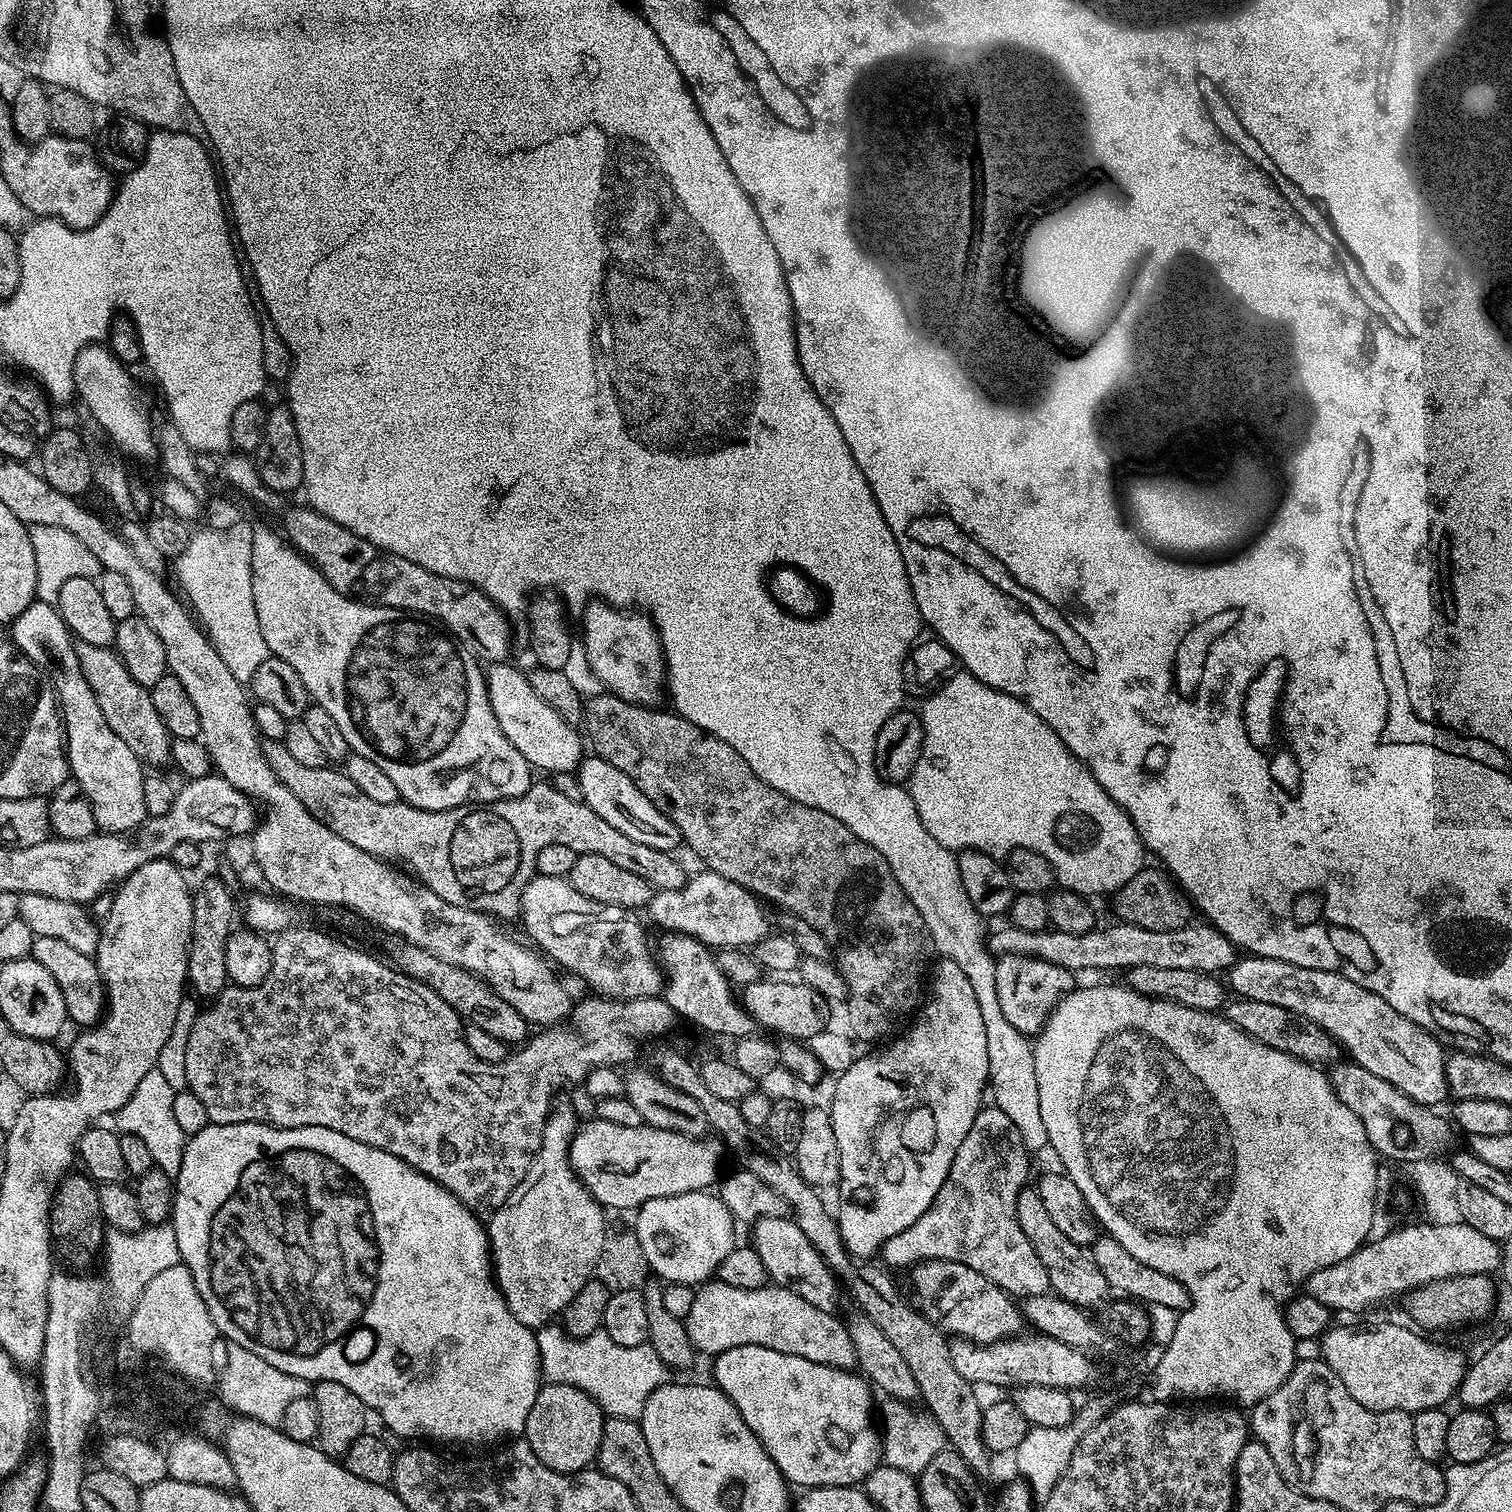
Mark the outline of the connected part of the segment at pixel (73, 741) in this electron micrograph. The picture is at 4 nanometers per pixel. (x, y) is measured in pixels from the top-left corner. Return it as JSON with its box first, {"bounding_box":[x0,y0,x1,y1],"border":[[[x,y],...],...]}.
{"bounding_box":[10,602,148,833],"border":[[[33,602],[10,625],[11,643],[20,655],[38,666],[56,694],[56,702],[68,753],[71,779],[77,780],[94,810],[96,827],[101,833],[130,832],[148,816],[142,802],[145,769],[134,751],[114,734],[78,662],[76,644],[59,612],[50,604]]]}

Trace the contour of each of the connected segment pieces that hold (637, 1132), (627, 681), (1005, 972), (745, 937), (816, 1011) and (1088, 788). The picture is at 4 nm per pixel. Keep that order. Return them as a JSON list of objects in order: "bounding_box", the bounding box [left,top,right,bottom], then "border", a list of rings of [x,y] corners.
[{"bounding_box":[568,1118,721,1210],"border":[[[599,1118],[591,1119],[577,1127],[568,1160],[576,1177],[605,1209],[636,1210],[650,1198],[702,1192],[721,1179],[719,1139],[687,1136],[674,1130],[651,1128],[646,1123],[620,1126]]]},{"bounding_box":[582,598,664,705],"border":[[[593,598],[584,605],[584,641],[582,647],[592,673],[613,695],[632,703],[653,705],[662,694],[662,677],[664,674],[664,651],[660,645],[660,631],[647,614],[639,610],[613,608],[599,598]]]},{"bounding_box":[994,956,1077,1037],"border":[[[1002,956],[996,960],[994,970],[994,982],[998,986],[998,1003],[1002,1006],[1002,1015],[1014,1026],[1014,1030],[1021,1032],[1023,1036],[1035,1037],[1044,1028],[1048,1016],[1056,1008],[1056,1003],[1072,989],[1077,987],[1077,977],[1070,970],[1054,966],[1045,960],[1039,960],[1033,956]]]},{"bounding_box":[646,870,770,950],"border":[[[700,870],[697,876],[689,875],[680,889],[653,891],[648,897],[646,913],[660,930],[680,932],[693,936],[709,949],[737,948],[748,950],[770,935],[769,909],[748,888],[722,878],[722,874]]]},{"bounding_box":[742,978,829,1042],"border":[[[761,978],[755,984],[748,984],[742,988],[742,1003],[744,1009],[751,1014],[753,1021],[760,1024],[769,1033],[780,1038],[787,1038],[797,1042],[807,1042],[814,1038],[814,1034],[825,1031],[828,1020],[829,1001],[822,994],[818,994],[803,982],[791,984],[788,978]]]},{"bounding_box":[906,670,1146,898],"border":[[[963,670],[949,676],[929,696],[932,697],[925,702],[924,709],[919,709],[918,712],[920,725],[924,727],[922,754],[910,774],[906,787],[914,802],[914,810],[918,810],[918,818],[922,822],[922,826],[926,826],[926,830],[930,834],[930,838],[934,838],[934,842],[946,846],[951,852],[957,854],[971,850],[984,852],[988,856],[997,858],[1007,857],[1008,853],[1013,852],[1016,848],[1034,850],[1034,854],[1042,854],[1042,858],[1046,858],[1046,862],[1050,862],[1057,885],[1063,886],[1071,892],[1080,893],[1085,898],[1100,896],[1103,892],[1115,894],[1122,886],[1126,886],[1126,882],[1130,882],[1130,878],[1134,878],[1134,874],[1138,874],[1140,869],[1145,867],[1146,849],[1136,832],[1134,822],[1126,814],[1126,810],[1122,806],[1118,806],[1118,802],[1114,802],[1106,794],[1106,790],[1102,790],[1102,786],[1096,781],[1094,774],[1077,756],[1070,754],[1070,750],[1058,738],[1058,734],[1054,734],[1054,730],[1050,730],[1050,726],[1046,726],[1046,722],[1042,722],[1042,718],[1038,718],[1038,714],[1034,714],[1034,710],[1030,710],[1030,706],[1026,706],[1021,700],[1010,694],[986,686],[984,682]]]}]

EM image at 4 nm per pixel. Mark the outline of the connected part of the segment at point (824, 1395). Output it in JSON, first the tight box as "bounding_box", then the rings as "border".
{"bounding_box":[714,1346,882,1490],"border":[[[738,1346],[734,1350],[726,1350],[715,1357],[714,1364],[716,1364],[715,1387],[726,1393],[730,1402],[734,1402],[738,1414],[742,1414],[746,1426],[750,1426],[752,1433],[762,1442],[766,1454],[770,1454],[774,1466],[778,1466],[778,1470],[784,1475],[784,1479],[789,1485],[795,1486],[797,1484],[797,1489],[800,1490],[821,1488],[822,1486],[846,1486],[851,1488],[859,1485],[868,1477],[870,1470],[874,1470],[876,1465],[881,1463],[882,1436],[878,1431],[877,1421],[874,1419],[874,1404],[872,1408],[874,1392],[869,1381],[863,1375],[846,1368],[822,1366],[818,1362],[806,1362],[806,1358],[798,1358],[794,1354],[778,1354],[778,1350],[770,1350],[766,1346],[750,1346],[749,1348]]]}

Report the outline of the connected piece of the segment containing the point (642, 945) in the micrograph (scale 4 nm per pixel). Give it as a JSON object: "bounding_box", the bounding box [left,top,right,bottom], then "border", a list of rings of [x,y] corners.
{"bounding_box":[519,874,665,1000],"border":[[[537,874],[520,896],[519,919],[524,920],[524,928],[533,940],[531,943],[549,961],[557,965],[560,963],[566,971],[573,972],[585,980],[596,991],[593,993],[613,1000],[659,997],[665,981],[663,971],[654,959],[654,948],[653,945],[652,948],[648,945],[648,936],[644,933],[643,926],[628,916],[631,915],[627,908],[610,906],[606,902],[594,902],[594,898],[586,898],[586,894],[574,890],[574,886],[566,878],[546,878]]]}

